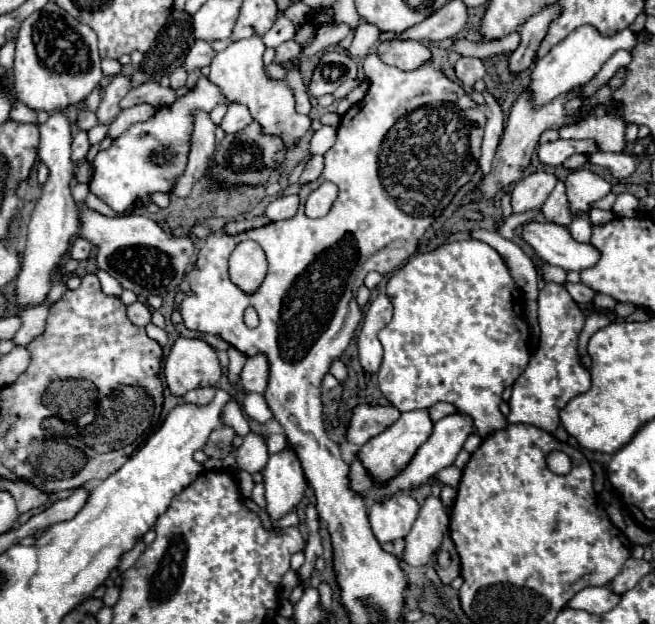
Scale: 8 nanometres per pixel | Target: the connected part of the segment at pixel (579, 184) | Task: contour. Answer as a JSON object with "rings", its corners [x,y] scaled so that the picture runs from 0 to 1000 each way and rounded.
{"rings":[[[878,272],[863,288],[869,337],[875,346],[902,337],[902,327],[933,308],[933,295],[902,272]]]}

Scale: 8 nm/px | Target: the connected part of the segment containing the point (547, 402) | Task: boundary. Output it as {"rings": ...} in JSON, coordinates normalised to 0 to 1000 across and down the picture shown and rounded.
{"rings":[[[838,452],[823,468],[823,558],[817,571],[811,571],[811,580],[805,593],[789,606],[783,615],[783,631],[777,638],[777,667],[774,673],[780,679],[798,676],[811,683],[823,683],[826,689],[835,689],[844,696],[853,683],[853,660],[856,654],[878,635],[890,631],[902,619],[899,593],[893,593],[884,583],[881,571],[881,542],[890,529],[893,506],[869,474],[869,468],[847,452]]]}

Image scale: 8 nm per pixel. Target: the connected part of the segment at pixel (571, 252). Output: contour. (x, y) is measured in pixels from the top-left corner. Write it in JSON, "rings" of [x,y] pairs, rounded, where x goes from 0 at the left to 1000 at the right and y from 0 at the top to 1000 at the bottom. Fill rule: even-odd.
{"rings":[[[841,356],[798,359],[795,381],[820,404],[826,417],[860,433],[887,436],[915,417],[915,404],[902,391],[878,388],[866,365]]]}

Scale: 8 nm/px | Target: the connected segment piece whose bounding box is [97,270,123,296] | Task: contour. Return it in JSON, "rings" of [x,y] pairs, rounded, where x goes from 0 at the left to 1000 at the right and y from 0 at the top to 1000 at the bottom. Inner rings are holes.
{"rings":[[[151,433],[148,442],[151,442],[154,462],[157,462],[160,471],[166,471],[166,474],[182,474],[182,471],[188,468],[188,462],[182,458],[182,452],[176,452],[176,446],[169,446],[166,439],[157,439],[157,433]]]}

